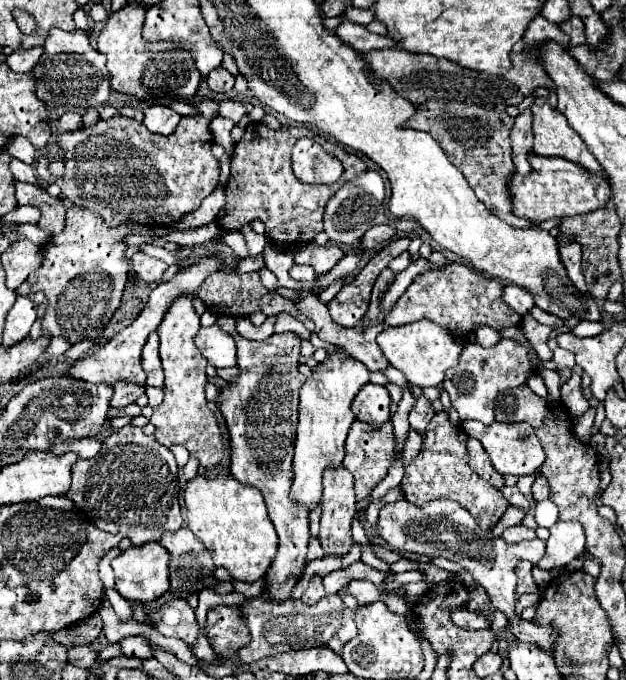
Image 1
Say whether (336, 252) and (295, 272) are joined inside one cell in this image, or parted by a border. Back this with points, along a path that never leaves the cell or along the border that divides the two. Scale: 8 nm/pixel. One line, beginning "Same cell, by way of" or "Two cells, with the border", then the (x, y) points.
Two cells, with the border (296, 264), (310, 265), (310, 267), (314, 268), (314, 271), (316, 272), (317, 276)

